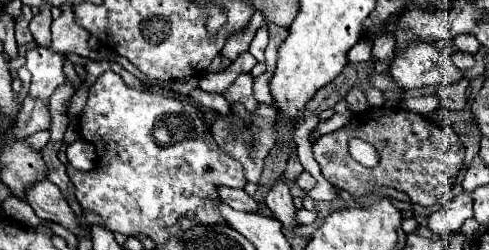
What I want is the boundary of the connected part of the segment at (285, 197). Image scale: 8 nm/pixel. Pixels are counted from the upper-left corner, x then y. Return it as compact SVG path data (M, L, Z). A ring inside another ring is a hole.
M284 176L276 178L268 196L266 196L266 206L272 210L274 218L280 220L284 224L284 228L294 228L298 222L294 220L294 204L292 204L292 194L290 194L290 186L286 184Z

